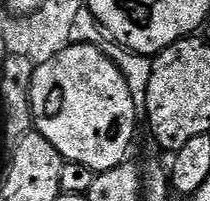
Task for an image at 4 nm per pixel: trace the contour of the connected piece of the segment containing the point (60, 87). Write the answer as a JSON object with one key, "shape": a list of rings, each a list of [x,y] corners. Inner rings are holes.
{"shape":[[[69,44],[59,54],[36,64],[31,116],[34,128],[57,147],[64,162],[83,164],[101,174],[128,160],[137,110],[121,71],[102,48]]]}

